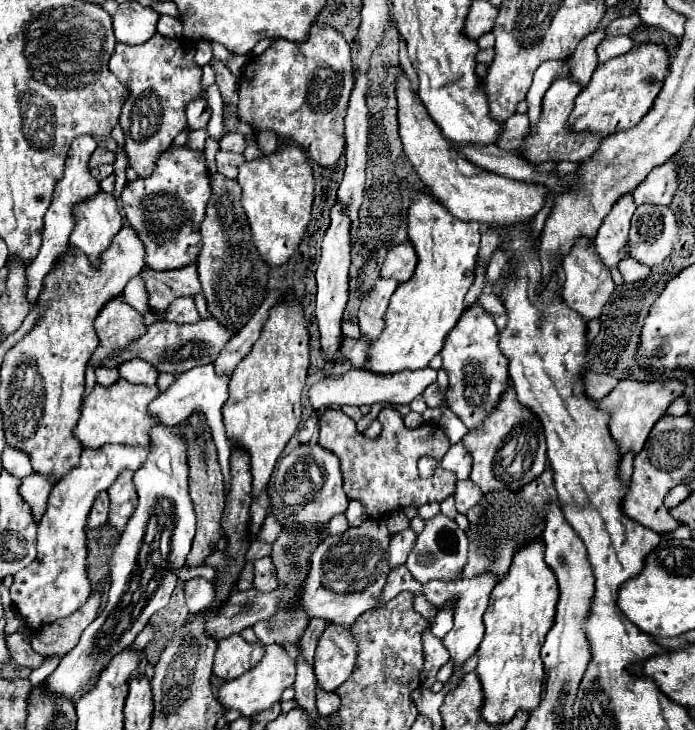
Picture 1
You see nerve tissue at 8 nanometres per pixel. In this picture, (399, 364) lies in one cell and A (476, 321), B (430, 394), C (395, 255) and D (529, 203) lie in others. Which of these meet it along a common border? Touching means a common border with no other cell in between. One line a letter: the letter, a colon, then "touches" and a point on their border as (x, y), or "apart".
A: touches (451, 329)
B: apart
C: touches (415, 263)
D: touches (455, 215)

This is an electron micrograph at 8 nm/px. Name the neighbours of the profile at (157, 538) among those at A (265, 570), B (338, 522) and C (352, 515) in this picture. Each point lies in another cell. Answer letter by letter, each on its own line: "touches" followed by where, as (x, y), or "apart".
A: apart
B: apart
C: apart

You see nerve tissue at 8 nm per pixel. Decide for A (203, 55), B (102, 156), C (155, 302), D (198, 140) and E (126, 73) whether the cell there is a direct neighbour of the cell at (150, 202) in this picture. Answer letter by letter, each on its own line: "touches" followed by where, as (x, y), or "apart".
A: apart
B: apart
C: touches (170, 269)
D: touches (194, 148)
E: touches (155, 163)

